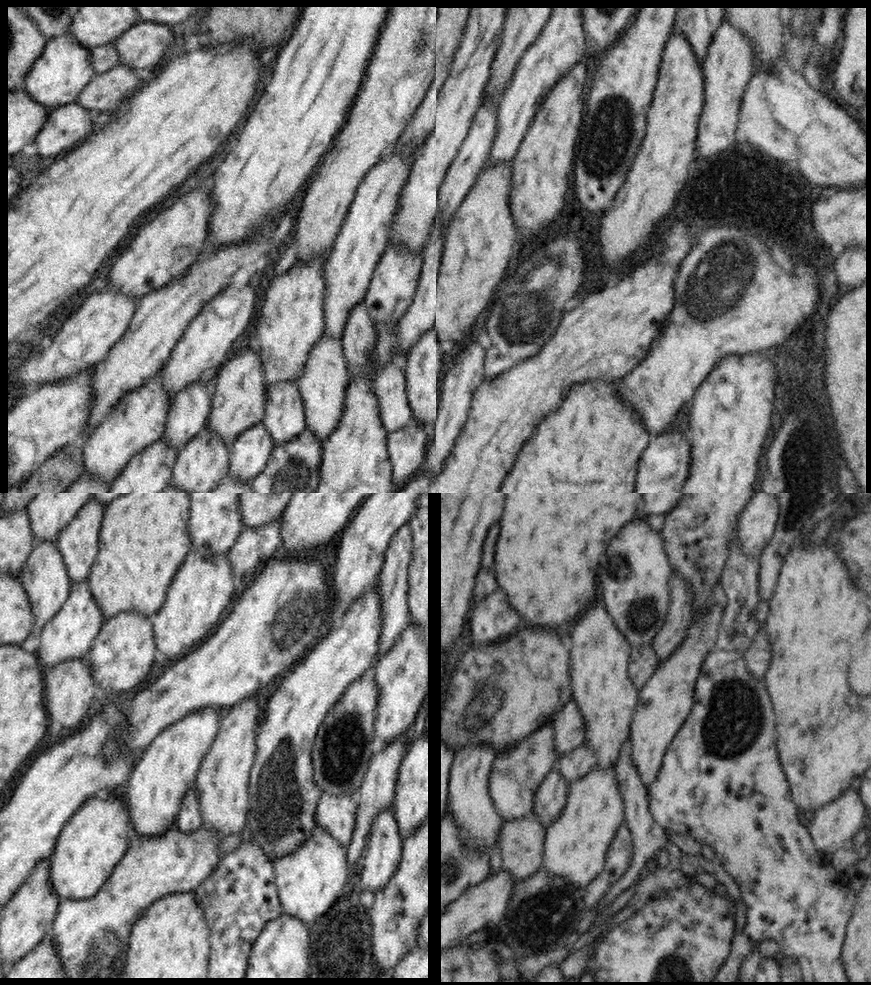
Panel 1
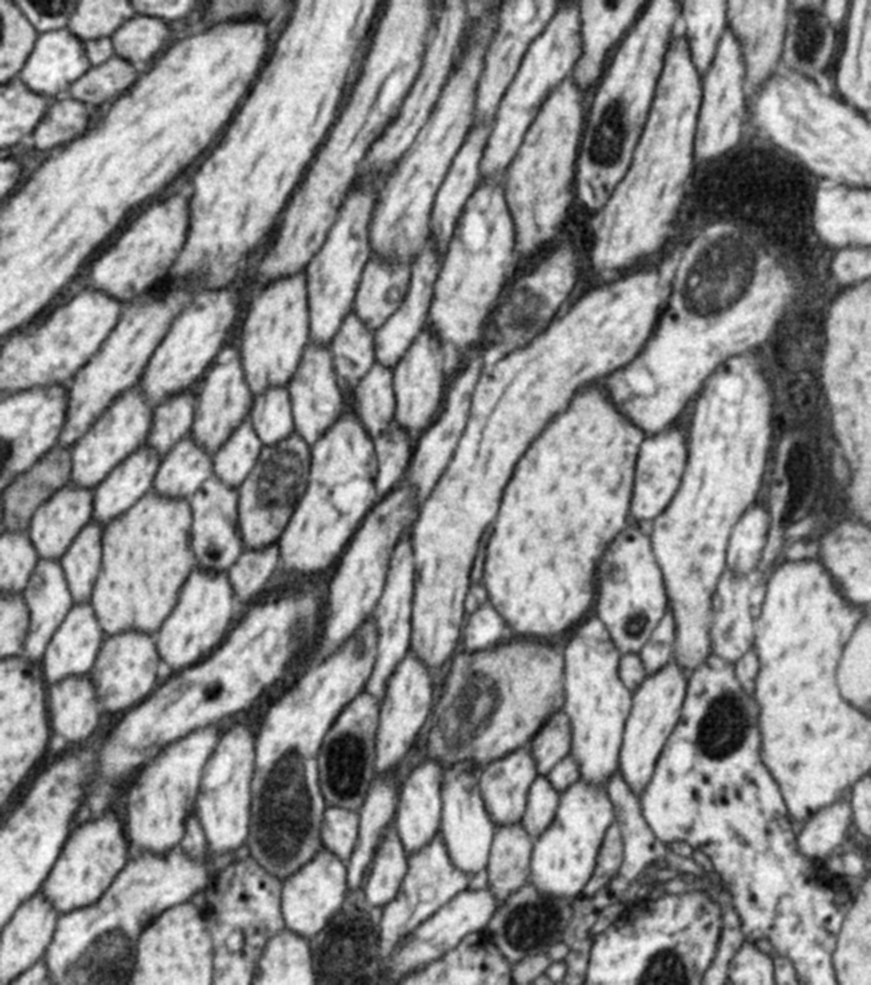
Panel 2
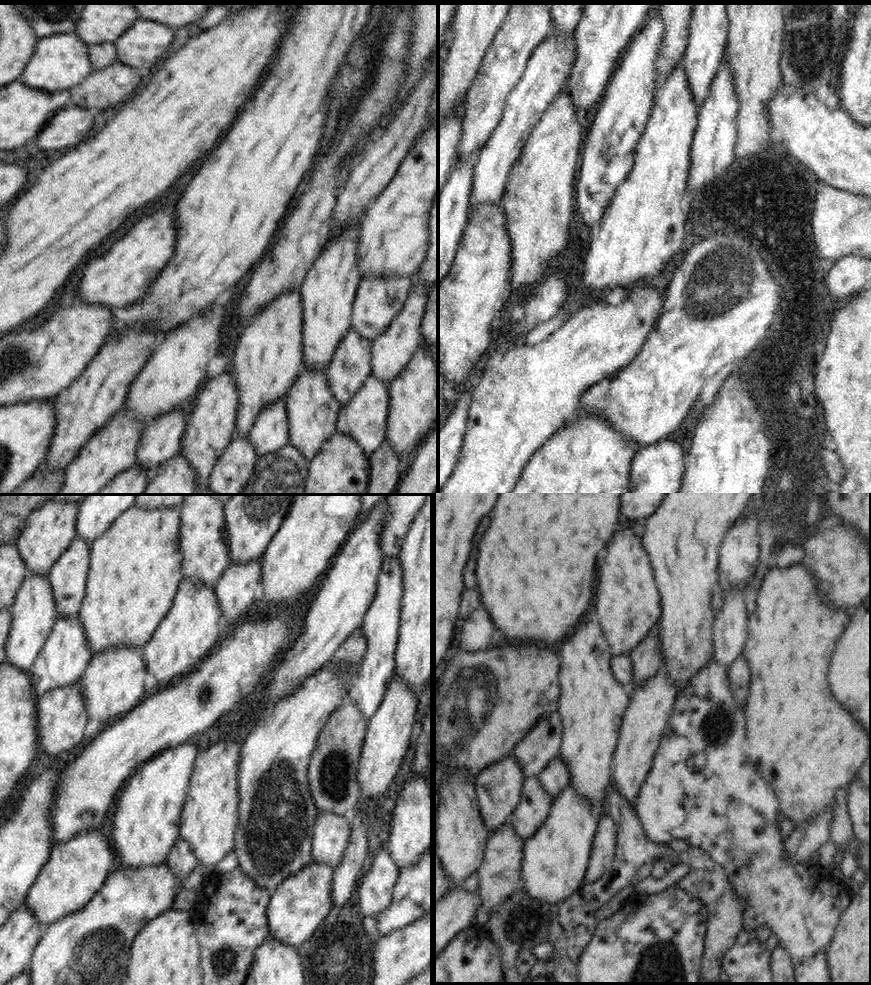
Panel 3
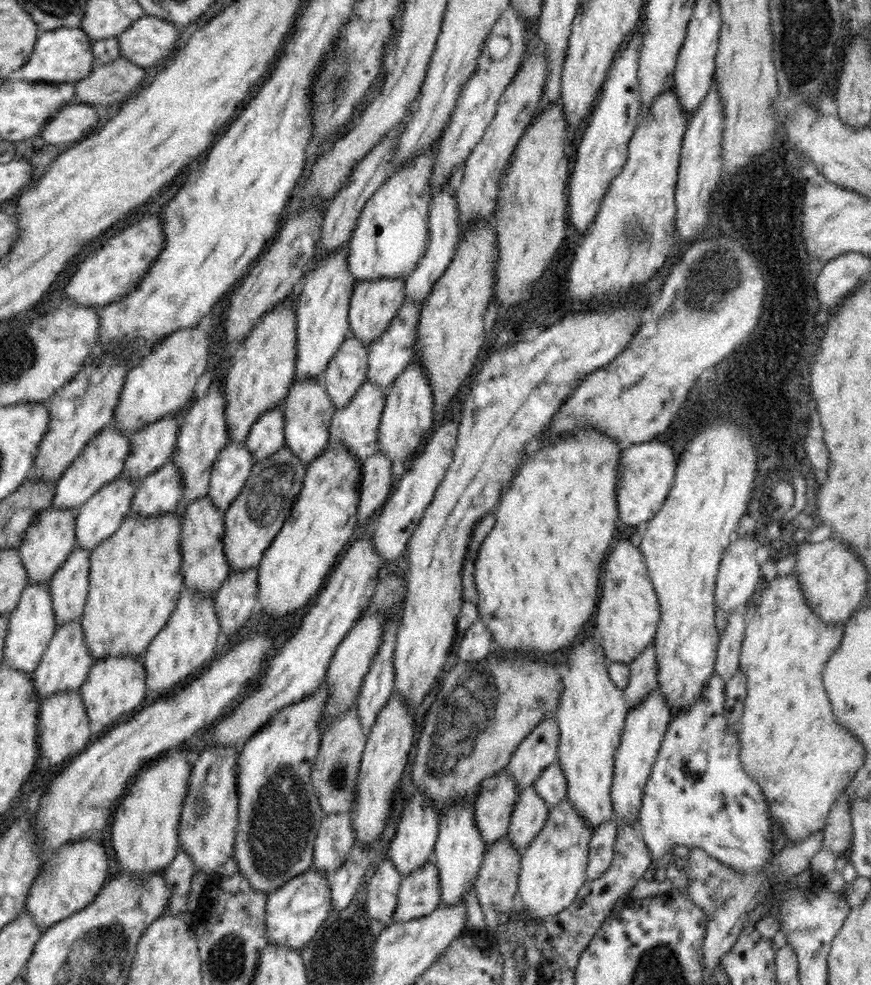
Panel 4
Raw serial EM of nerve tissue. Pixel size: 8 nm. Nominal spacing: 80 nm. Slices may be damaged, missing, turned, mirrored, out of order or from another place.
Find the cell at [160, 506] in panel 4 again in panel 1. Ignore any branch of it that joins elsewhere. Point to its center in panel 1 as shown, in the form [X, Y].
[201, 464]

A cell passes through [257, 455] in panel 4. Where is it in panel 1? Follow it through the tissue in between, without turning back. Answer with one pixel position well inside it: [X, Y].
[284, 418]

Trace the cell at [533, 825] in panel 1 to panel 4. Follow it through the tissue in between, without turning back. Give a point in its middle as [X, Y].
[498, 880]

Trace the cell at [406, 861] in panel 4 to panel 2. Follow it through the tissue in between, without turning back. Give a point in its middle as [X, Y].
[418, 820]

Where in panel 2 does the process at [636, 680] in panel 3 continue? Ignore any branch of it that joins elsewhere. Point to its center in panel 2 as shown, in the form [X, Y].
[657, 652]

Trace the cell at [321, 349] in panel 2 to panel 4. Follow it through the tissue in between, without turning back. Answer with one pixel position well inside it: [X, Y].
[308, 409]

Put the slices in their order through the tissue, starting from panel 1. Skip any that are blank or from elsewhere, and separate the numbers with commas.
1, 2, 3, 4

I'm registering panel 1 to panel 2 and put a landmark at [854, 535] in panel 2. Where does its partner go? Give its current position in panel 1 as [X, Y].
[859, 531]

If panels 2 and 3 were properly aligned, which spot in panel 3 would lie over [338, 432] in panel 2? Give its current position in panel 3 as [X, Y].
[338, 436]

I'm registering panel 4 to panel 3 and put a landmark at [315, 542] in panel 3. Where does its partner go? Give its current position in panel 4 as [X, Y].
[321, 539]

